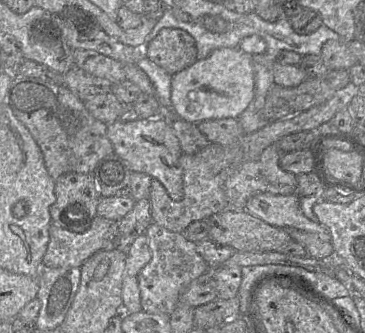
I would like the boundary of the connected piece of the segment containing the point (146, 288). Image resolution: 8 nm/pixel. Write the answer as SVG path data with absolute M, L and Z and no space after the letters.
M152 223L146 230L148 245L151 251L151 260L138 274L138 286L142 311L169 317L180 304L180 296L192 281L205 274L210 268L196 249L196 243L188 240L183 233L177 233Z

